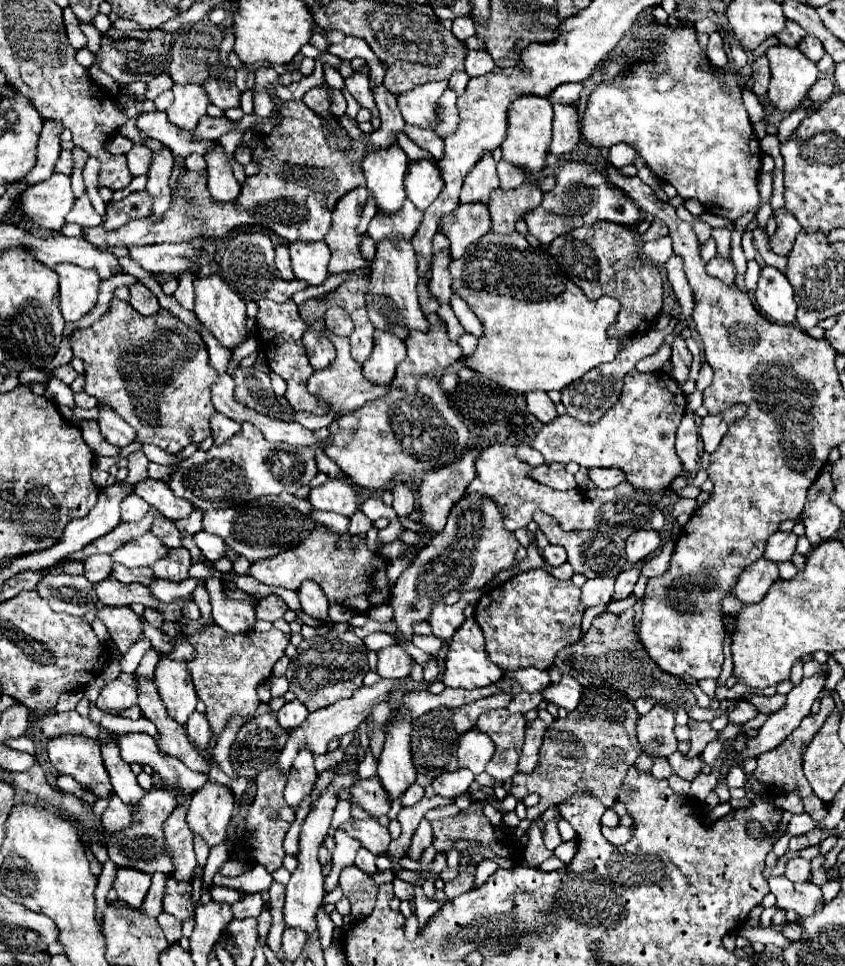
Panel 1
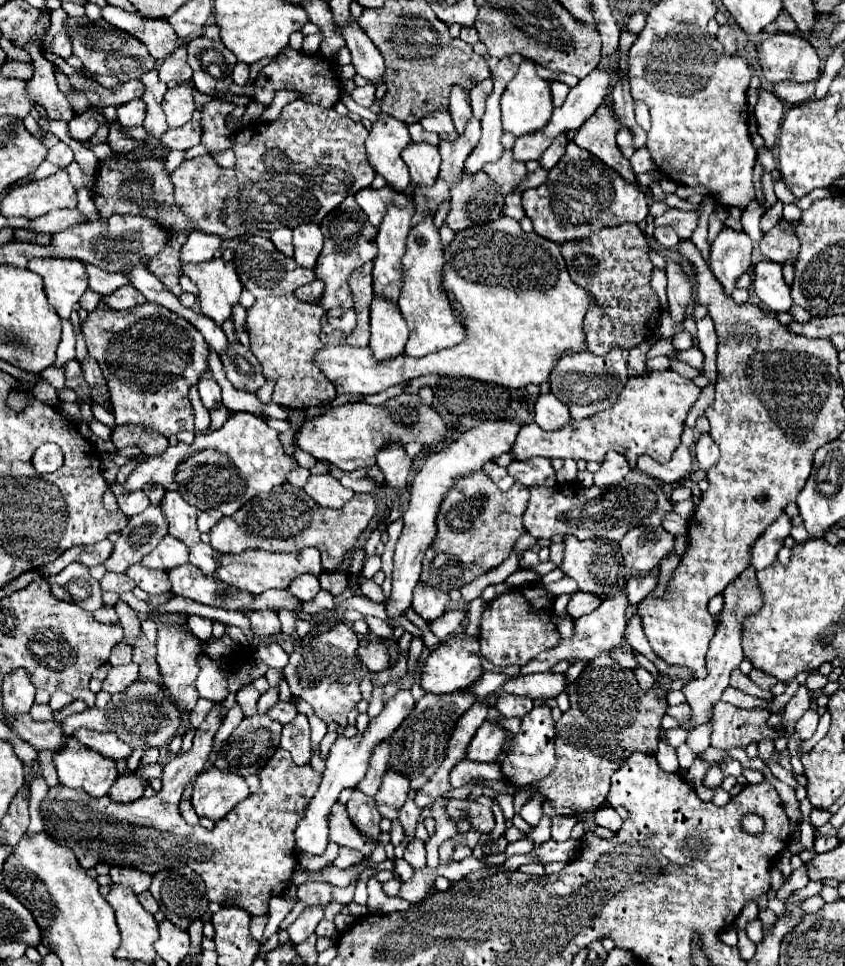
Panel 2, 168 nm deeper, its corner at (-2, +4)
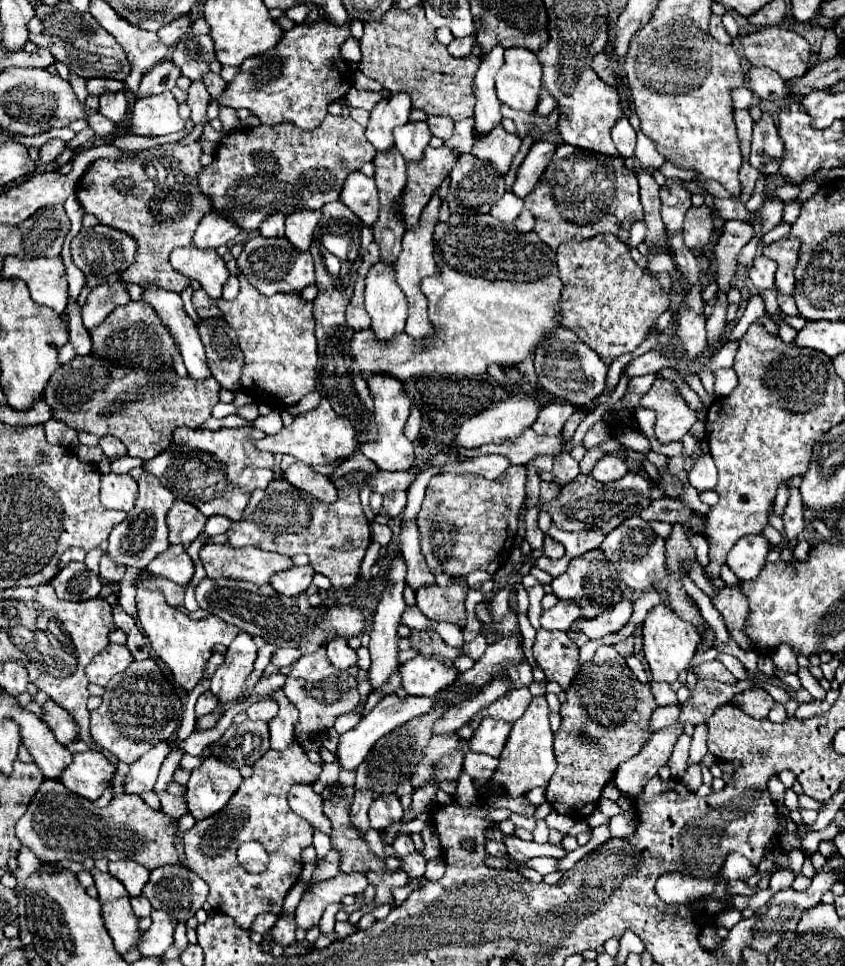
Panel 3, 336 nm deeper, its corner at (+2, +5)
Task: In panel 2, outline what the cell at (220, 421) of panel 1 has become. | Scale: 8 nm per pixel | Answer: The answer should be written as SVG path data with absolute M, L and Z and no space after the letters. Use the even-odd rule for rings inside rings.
M205 373L199 381L199 395L205 405L205 409L211 413L221 405L221 387L217 385L215 377L211 373Z

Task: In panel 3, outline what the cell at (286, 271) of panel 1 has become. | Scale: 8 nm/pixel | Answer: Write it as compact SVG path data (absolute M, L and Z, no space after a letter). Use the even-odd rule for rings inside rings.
M271 214L271 218L267 218L267 222L263 222L263 226L259 226L259 234L267 236L267 238L283 238L285 236L285 216L283 214Z

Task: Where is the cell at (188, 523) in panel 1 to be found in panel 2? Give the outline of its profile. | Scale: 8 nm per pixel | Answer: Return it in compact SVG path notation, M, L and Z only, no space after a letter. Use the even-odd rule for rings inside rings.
M215 509L203 511L203 513L199 515L199 519L197 519L197 527L199 527L199 531L201 531L201 533L203 533L203 531L209 531L221 517L223 517L221 511L215 511Z

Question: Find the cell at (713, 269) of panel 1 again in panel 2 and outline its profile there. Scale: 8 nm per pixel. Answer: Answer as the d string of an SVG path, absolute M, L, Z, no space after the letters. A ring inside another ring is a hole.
M723 227L717 239L711 243L711 271L731 295L737 279L751 267L753 243L747 233L739 233L731 227Z

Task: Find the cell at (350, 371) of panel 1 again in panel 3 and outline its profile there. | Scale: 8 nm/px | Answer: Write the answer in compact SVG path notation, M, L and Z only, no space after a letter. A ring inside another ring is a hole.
M451 214L447 222L437 222L433 242L439 276L425 278L421 282L421 290L429 302L429 318L435 334L431 338L413 340L403 332L395 334L395 338L389 338L387 342L379 342L375 334L371 334L371 328L355 332L351 340L351 354L361 366L365 380L377 372L389 372L399 380L407 380L427 372L451 376L485 374L489 364L517 366L535 352L535 346L547 338L551 330L559 326L555 320L555 306L561 298L563 284L559 280L555 252L551 252L551 248L545 246L535 232L519 232L515 224L499 222L491 214Z

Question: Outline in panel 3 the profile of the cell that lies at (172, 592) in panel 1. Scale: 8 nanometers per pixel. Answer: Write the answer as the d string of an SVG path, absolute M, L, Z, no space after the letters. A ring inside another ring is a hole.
M207 544L199 552L201 564L207 572L207 578L233 578L233 580L247 580L257 586L267 584L269 578L281 570L291 568L291 560L287 556L281 556L277 552L265 552L255 546L245 546L245 548L233 548L231 544Z

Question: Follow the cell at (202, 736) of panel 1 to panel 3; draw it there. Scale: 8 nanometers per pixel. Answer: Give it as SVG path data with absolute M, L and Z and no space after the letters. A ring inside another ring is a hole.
M207 690L207 692L203 692L203 694L199 696L199 700L197 700L195 716L201 718L201 716L205 716L205 714L211 714L211 712L215 710L215 706L217 706L217 698L215 698L215 694L211 694L211 692Z

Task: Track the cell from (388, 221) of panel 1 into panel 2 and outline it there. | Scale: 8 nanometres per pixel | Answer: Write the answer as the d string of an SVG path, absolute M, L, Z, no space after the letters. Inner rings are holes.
M389 185L381 187L381 189L363 189L355 195L359 207L367 213L369 217L369 223L373 227L379 227L379 223L383 221L383 215L387 211L389 205L395 205L395 207L407 207L411 203L411 197L407 195L401 195L401 193L395 193Z

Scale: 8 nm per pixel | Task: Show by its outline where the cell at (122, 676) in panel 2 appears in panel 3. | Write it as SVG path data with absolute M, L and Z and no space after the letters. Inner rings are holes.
M109 644L91 666L87 666L87 678L89 682L95 682L99 686L105 686L115 674L127 670L127 666L133 662L131 652L127 650L125 644Z

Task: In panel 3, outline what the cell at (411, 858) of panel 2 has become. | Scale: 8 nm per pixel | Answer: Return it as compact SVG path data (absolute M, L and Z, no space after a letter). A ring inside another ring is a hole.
M413 852L403 858L403 870L409 878L423 878L425 874L425 858L419 852Z

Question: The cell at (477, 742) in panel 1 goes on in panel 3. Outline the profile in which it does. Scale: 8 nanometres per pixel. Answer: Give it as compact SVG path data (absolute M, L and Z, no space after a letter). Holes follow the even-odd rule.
M485 718L475 732L475 738L471 738L471 750L491 754L497 758L505 746L505 742L507 742L509 732L511 732L509 722Z

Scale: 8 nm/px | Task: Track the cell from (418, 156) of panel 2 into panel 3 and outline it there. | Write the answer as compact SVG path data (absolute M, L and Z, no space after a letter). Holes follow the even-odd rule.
M407 122L393 130L395 134L395 146L403 154L405 160L419 162L423 158L423 150L431 140L431 132L427 122Z

